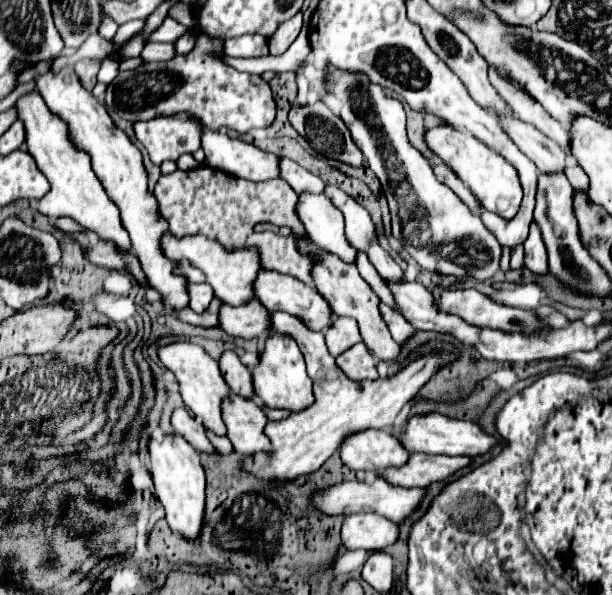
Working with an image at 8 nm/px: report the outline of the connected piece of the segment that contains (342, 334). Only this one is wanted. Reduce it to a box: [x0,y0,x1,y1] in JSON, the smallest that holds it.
[326,317,362,357]

